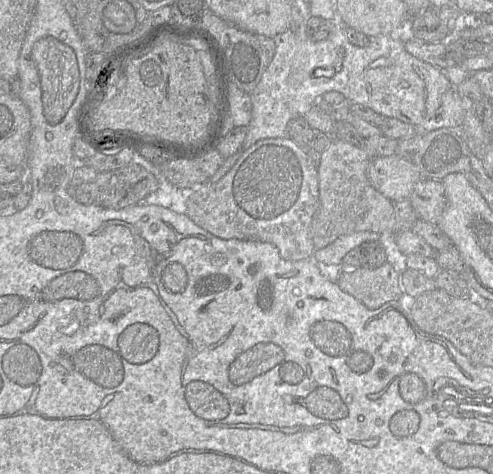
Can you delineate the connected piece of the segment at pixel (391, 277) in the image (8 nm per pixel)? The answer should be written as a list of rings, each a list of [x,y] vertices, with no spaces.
[[[390,263],[376,269],[342,269],[336,282],[339,288],[352,295],[368,309],[378,309],[403,294],[401,272]]]

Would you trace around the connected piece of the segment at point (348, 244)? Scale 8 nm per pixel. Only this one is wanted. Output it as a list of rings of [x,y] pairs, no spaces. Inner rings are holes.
[[[357,232],[339,237],[328,246],[315,250],[313,258],[326,265],[341,266],[344,256],[355,247],[369,241],[379,241],[380,234],[375,232]]]

